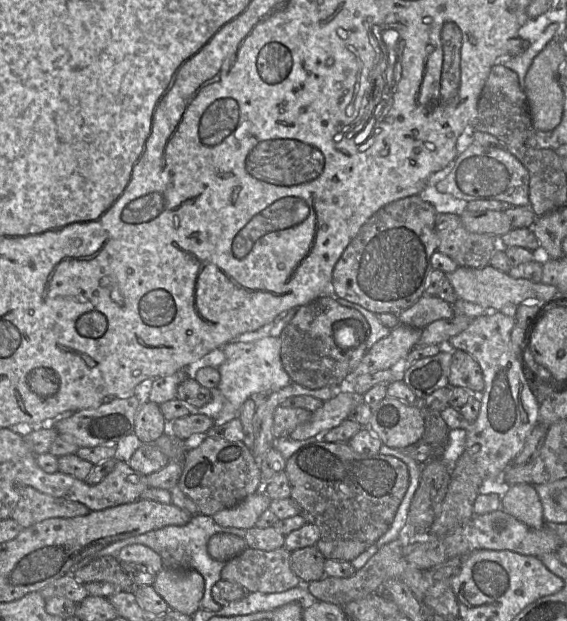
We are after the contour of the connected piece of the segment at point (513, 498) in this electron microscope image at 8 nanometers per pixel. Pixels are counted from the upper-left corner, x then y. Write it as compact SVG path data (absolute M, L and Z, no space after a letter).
M531 484L504 486L501 489L502 509L534 529L546 525L541 500Z

